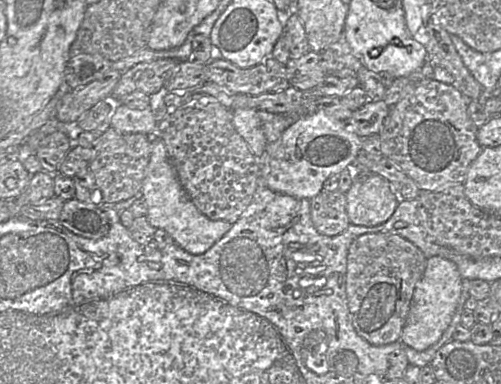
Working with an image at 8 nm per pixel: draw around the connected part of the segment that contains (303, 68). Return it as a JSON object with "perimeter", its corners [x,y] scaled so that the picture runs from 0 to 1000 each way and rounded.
{"perimeter":[[[621,130],[599,151],[579,151],[571,182],[579,221],[601,237],[631,227],[651,201],[641,141]]]}

